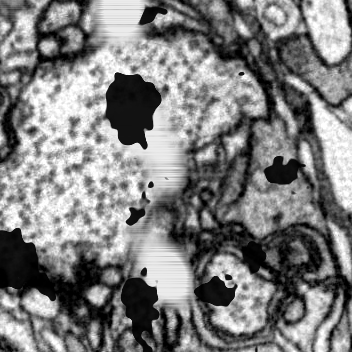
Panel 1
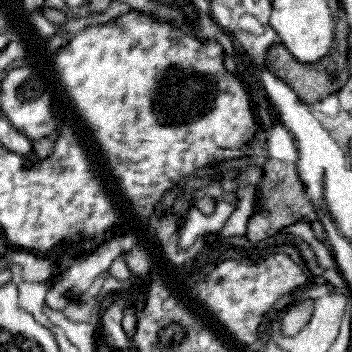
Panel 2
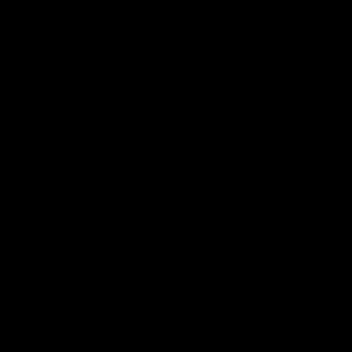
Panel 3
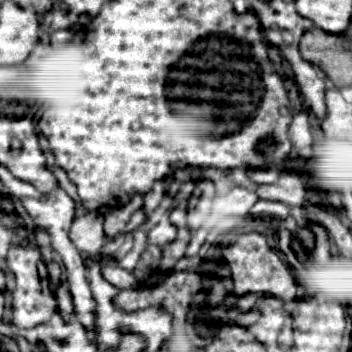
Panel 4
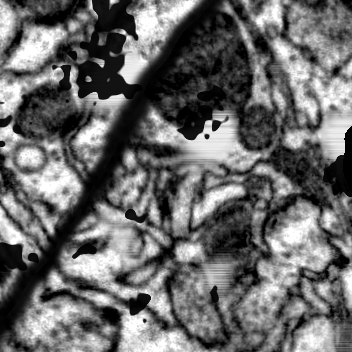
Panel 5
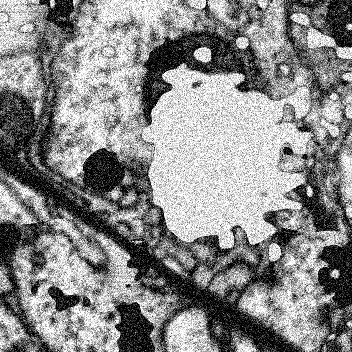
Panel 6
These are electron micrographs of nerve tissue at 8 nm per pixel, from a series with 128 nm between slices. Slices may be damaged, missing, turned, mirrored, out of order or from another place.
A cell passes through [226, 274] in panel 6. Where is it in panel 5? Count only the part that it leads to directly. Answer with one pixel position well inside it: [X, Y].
[193, 302]

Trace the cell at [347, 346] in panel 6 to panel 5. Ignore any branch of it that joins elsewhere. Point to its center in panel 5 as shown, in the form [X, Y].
[306, 288]

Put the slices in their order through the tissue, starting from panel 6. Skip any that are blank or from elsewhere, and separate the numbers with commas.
6, 5, 4, 2, 1

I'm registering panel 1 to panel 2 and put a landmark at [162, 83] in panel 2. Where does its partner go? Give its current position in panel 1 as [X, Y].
[194, 71]

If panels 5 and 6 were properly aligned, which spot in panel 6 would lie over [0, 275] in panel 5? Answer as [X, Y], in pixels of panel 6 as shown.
[4, 243]

